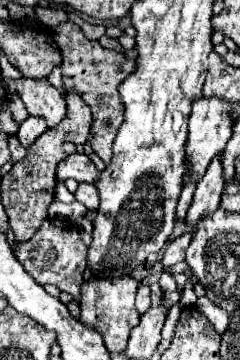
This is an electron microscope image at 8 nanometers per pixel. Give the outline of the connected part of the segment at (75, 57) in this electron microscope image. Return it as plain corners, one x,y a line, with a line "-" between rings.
72,21
54,27
52,37
54,37
54,41
56,41
56,45
60,47
60,53
62,53
62,81
64,81
64,87
68,91
80,91
82,99
92,109
94,121
92,121
92,129
90,129
92,135
88,137
88,143
94,149
94,153
108,165
112,161
114,137
116,137
120,125
124,123
124,105
122,105
122,99
118,95
118,85
128,75
132,75
132,71
136,71
136,63
130,61
130,59
126,63
124,53
104,49
98,41
86,39
86,35
80,31
80,27

